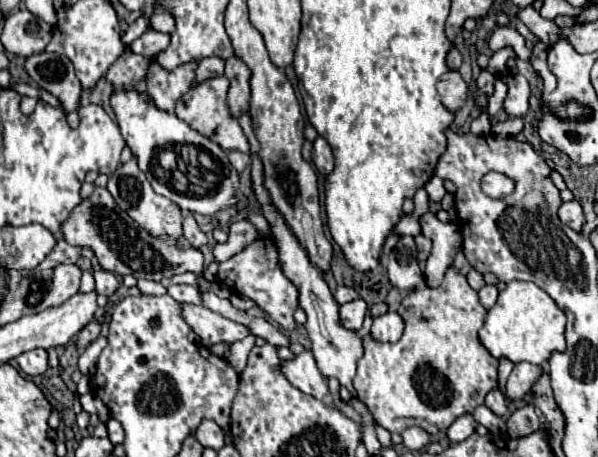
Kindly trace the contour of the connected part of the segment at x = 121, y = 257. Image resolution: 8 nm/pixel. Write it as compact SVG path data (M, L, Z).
M96 186L94 194L88 200L82 200L80 206L70 214L68 222L62 226L64 240L72 246L90 248L98 258L100 266L112 274L132 274L134 278L146 278L154 282L170 280L176 274L194 272L202 274L204 254L198 248L184 248L178 240L170 236L154 236L144 230L136 220L132 220L124 210L120 210L106 188Z

